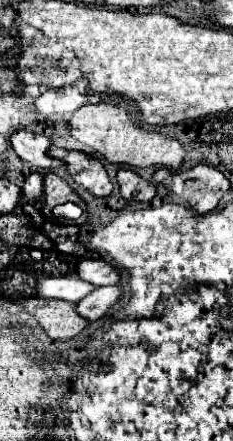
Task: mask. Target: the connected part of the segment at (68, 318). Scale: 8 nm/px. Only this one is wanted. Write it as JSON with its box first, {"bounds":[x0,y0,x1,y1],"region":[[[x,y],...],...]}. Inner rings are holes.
{"bounds":[23,298,87,340],"region":[[[27,298],[23,300],[23,310],[29,312],[53,340],[69,340],[87,326],[87,320],[75,312],[73,302]]]}

